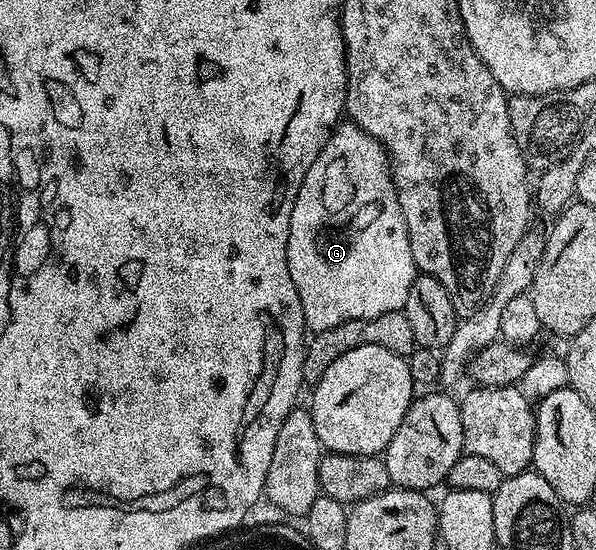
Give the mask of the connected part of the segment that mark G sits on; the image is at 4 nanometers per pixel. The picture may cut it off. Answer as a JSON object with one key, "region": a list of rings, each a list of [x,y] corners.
{"region":[[[341,122],[333,128],[332,136],[322,146],[318,158],[314,158],[314,166],[310,166],[294,198],[288,231],[288,265],[309,333],[330,330],[330,326],[351,320],[378,318],[378,314],[398,312],[404,307],[418,269],[414,254],[410,254],[410,238],[398,206],[392,165],[384,147],[356,124]]]}

